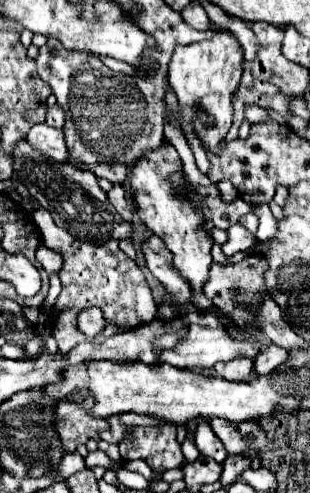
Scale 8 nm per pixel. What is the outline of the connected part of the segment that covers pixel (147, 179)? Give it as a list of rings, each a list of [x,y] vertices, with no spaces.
[[[163,144],[157,152],[145,154],[145,158],[141,158],[131,168],[129,192],[131,192],[131,200],[135,204],[135,210],[137,210],[139,218],[159,238],[165,240],[167,248],[175,256],[173,264],[177,266],[181,276],[189,284],[193,284],[193,302],[195,302],[195,306],[199,310],[209,310],[211,304],[209,304],[209,298],[201,296],[201,286],[209,278],[213,240],[205,230],[201,230],[201,224],[205,220],[203,220],[201,212],[193,206],[193,202],[189,198],[185,198],[185,204],[177,204],[177,200],[173,200],[173,196],[169,196],[169,184],[165,184],[165,176],[169,176],[169,172],[177,172],[177,168],[181,168],[181,160],[179,160],[177,150],[171,144]]]

